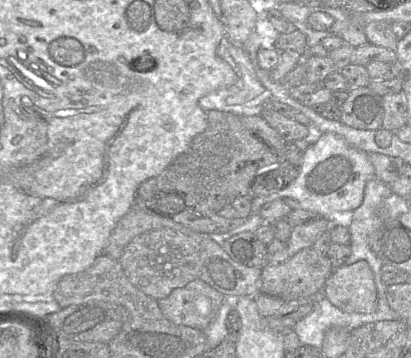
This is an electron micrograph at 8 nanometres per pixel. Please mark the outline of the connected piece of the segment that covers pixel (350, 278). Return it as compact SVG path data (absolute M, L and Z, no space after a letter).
M366 261L335 268L323 292L326 299L347 313L369 314L378 307L374 274Z

